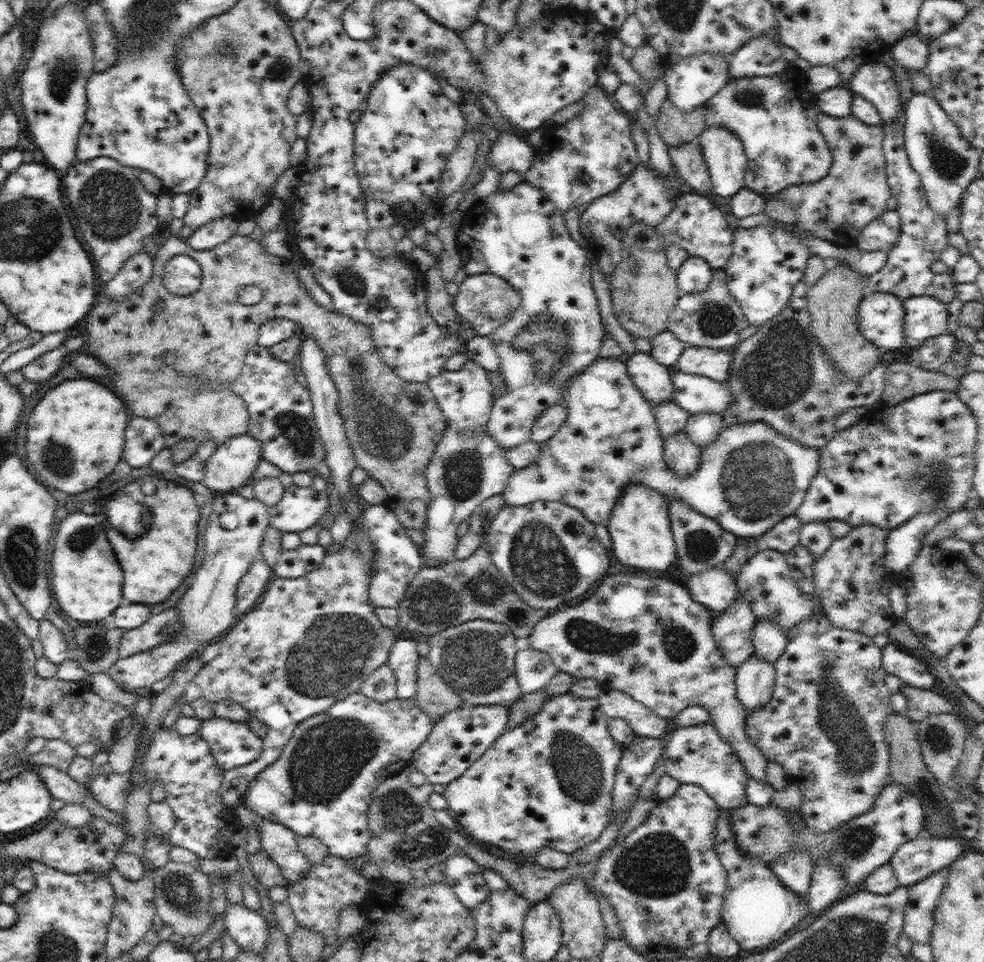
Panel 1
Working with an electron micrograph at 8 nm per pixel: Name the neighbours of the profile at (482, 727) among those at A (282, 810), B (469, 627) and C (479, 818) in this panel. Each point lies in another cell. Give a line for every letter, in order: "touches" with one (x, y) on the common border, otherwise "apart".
A: touches (420, 745)
B: touches (486, 704)
C: touches (480, 757)

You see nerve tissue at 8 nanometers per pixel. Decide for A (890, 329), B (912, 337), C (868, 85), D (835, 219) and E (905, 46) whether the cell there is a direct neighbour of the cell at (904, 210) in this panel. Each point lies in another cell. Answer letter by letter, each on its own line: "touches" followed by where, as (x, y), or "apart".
A: touches (887, 292)
B: touches (927, 294)
C: touches (896, 86)
D: touches (885, 160)
E: touches (898, 62)

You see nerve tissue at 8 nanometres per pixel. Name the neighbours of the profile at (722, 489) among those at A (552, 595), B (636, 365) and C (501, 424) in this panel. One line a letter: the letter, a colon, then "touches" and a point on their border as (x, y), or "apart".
A: touches (557, 501)
B: touches (634, 384)
C: touches (572, 379)

